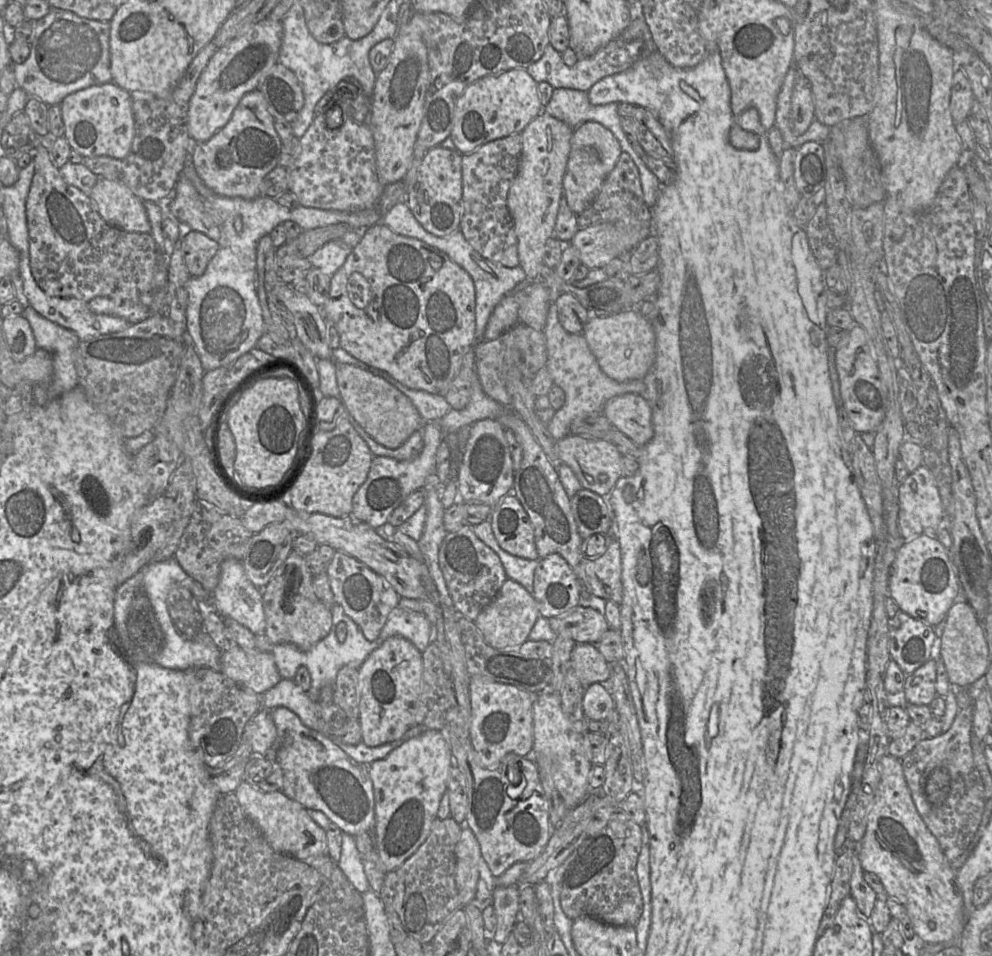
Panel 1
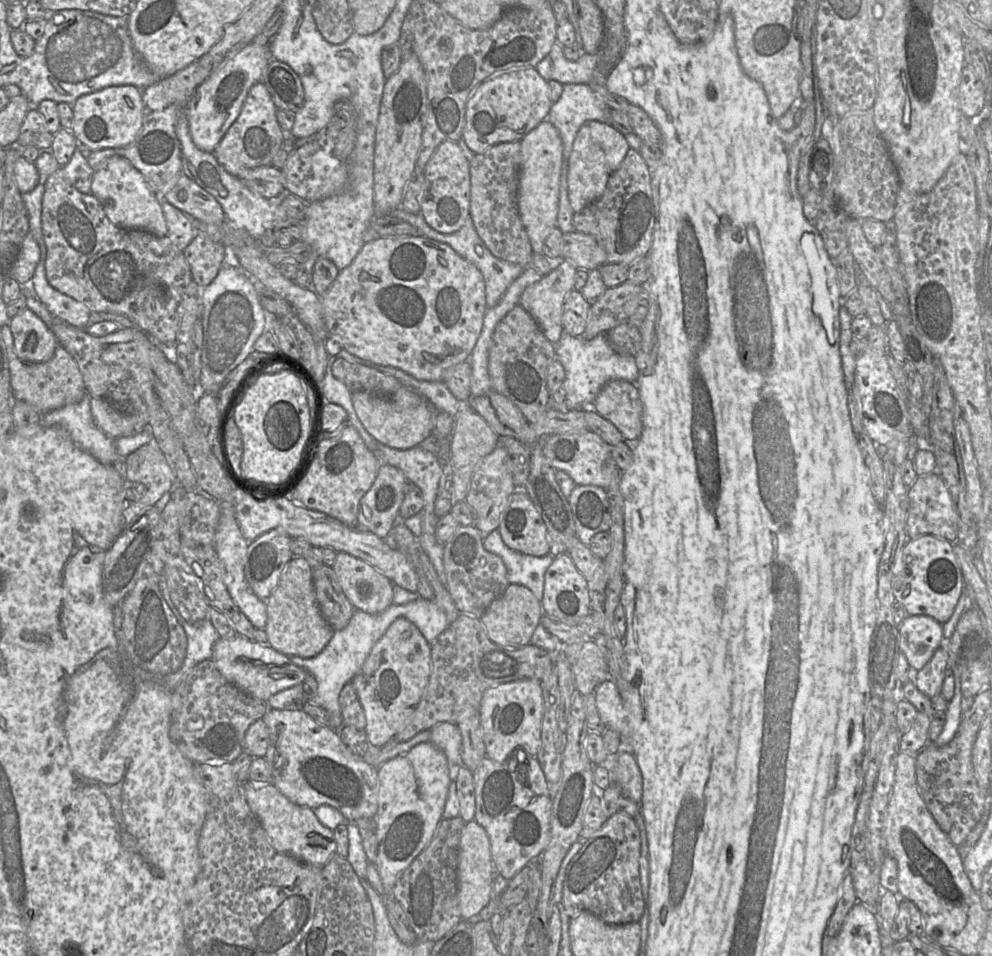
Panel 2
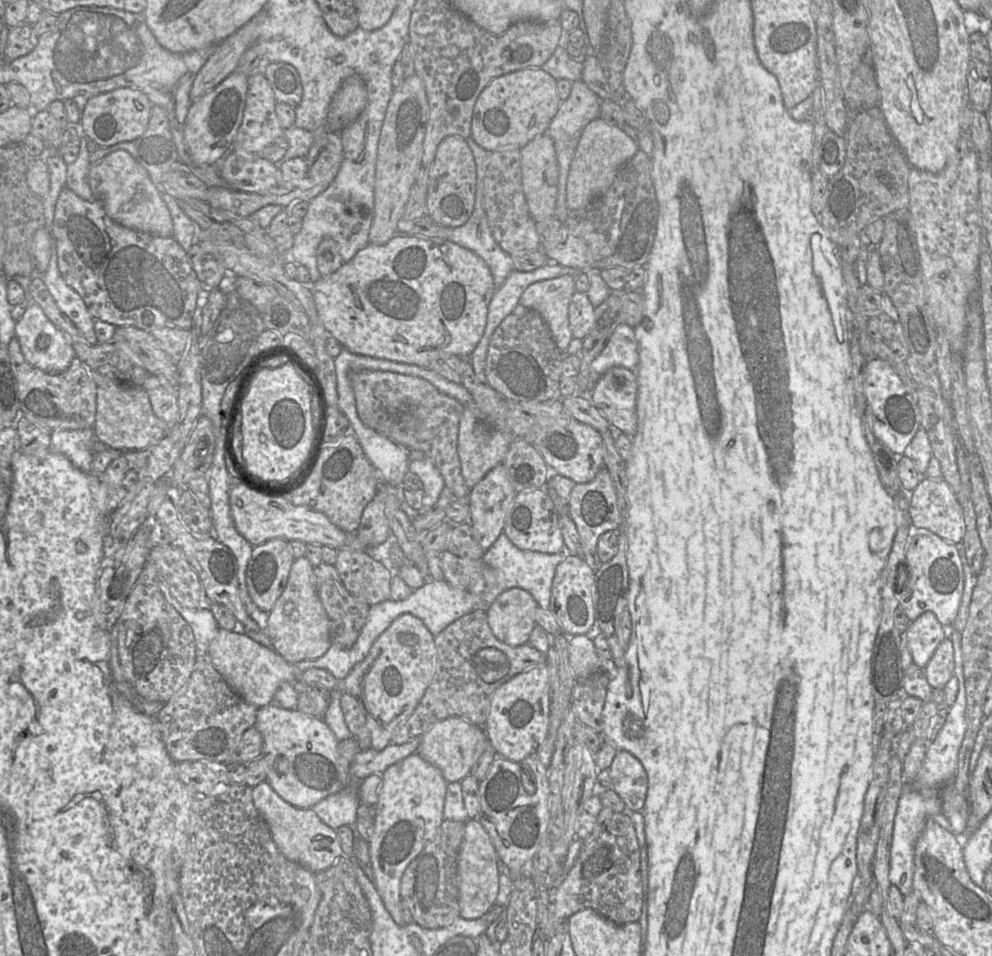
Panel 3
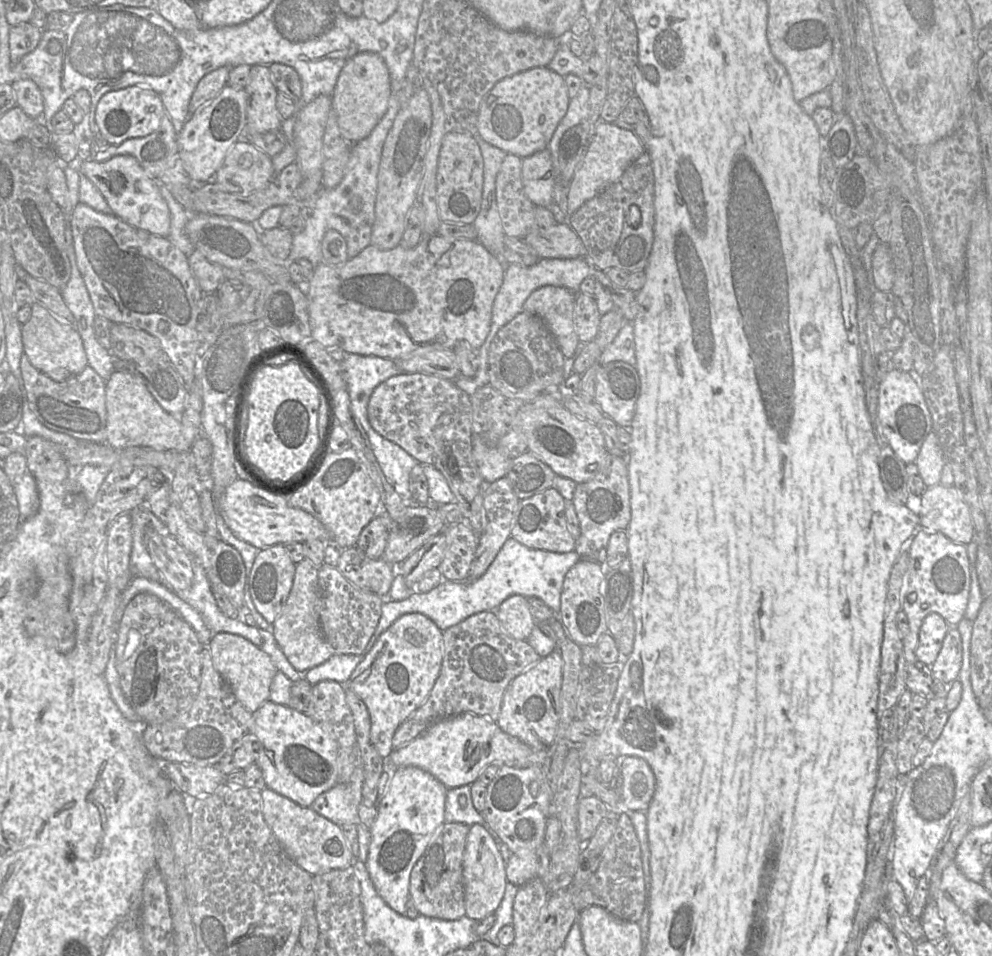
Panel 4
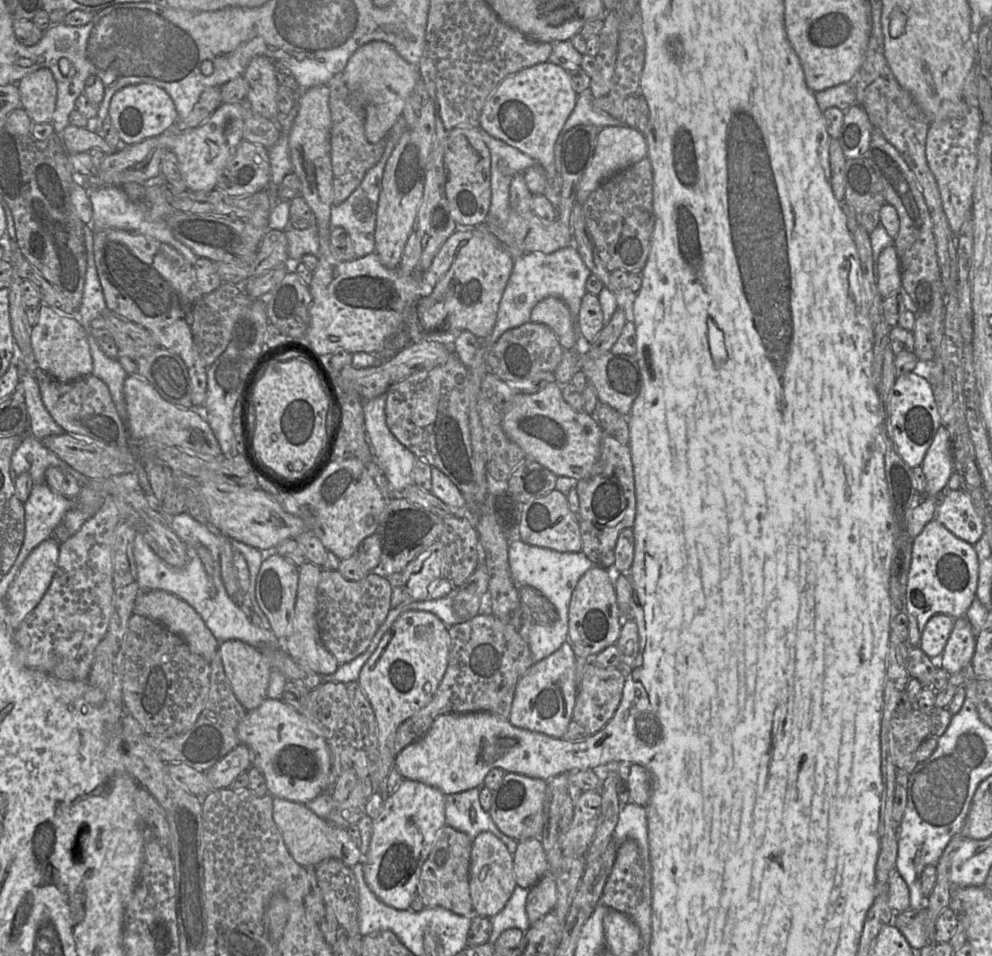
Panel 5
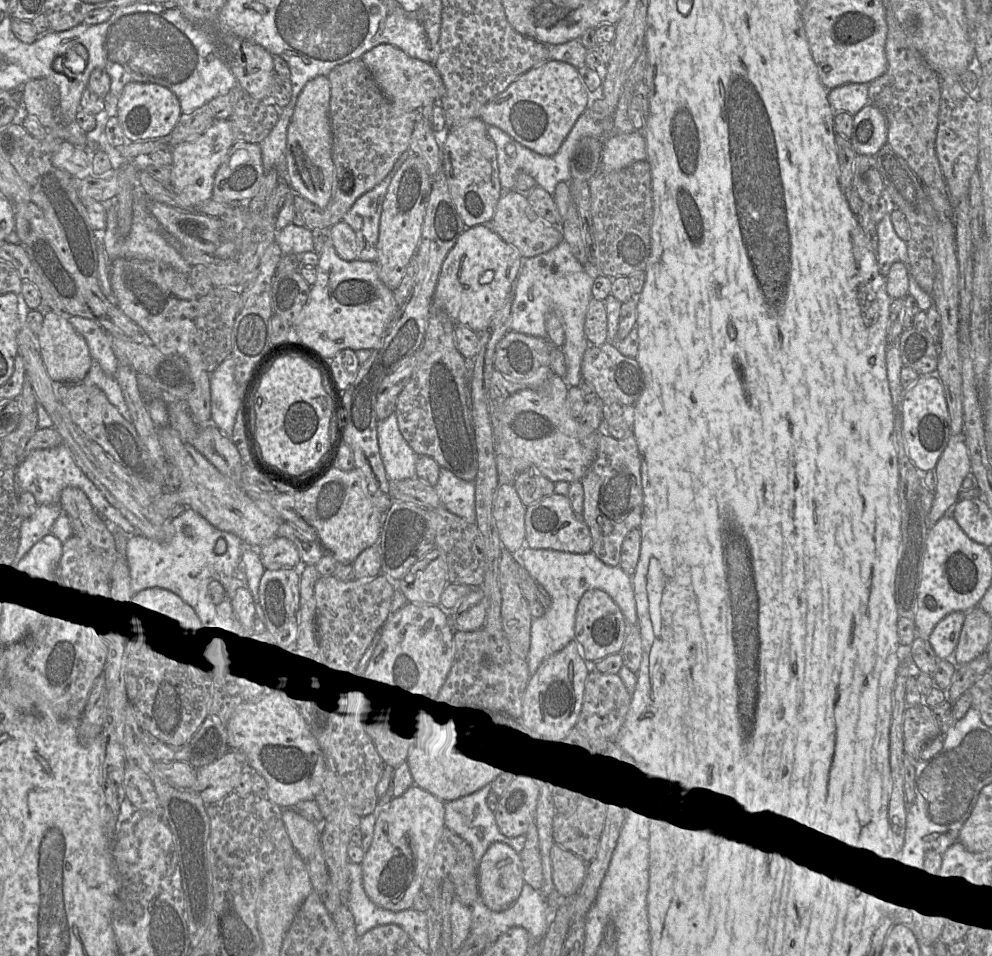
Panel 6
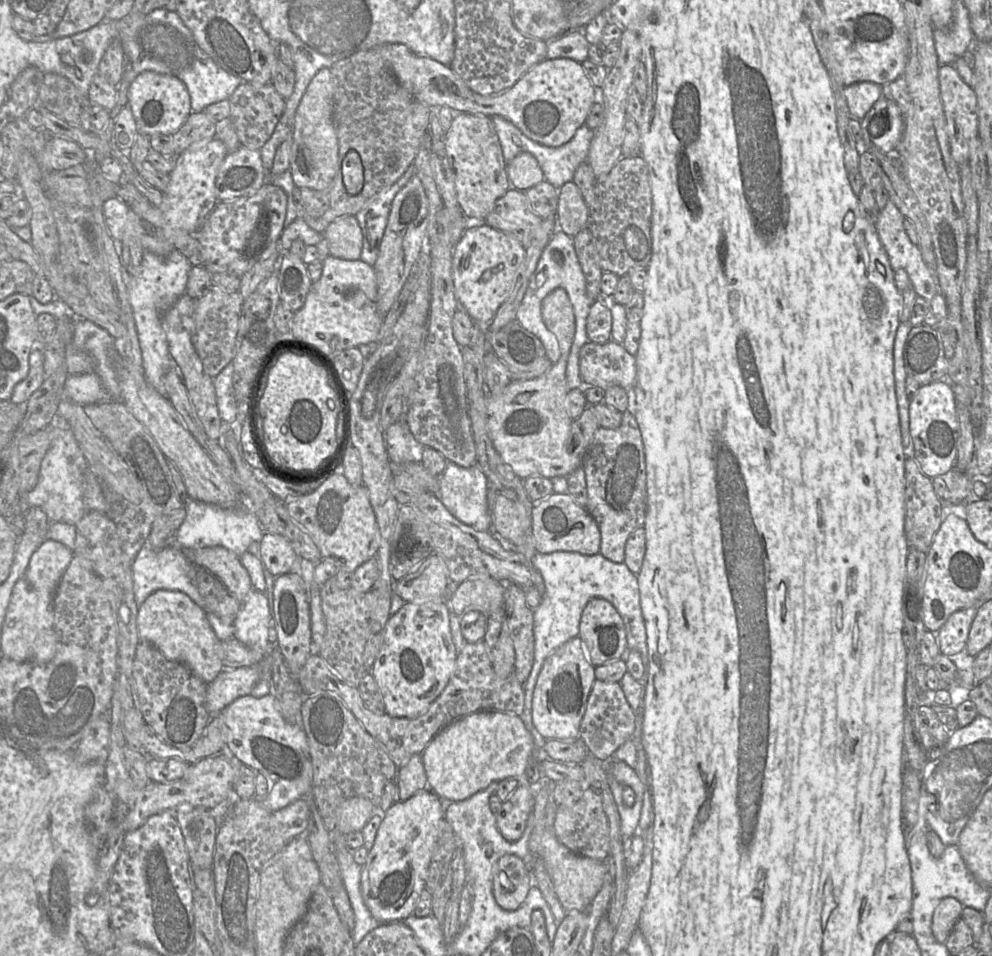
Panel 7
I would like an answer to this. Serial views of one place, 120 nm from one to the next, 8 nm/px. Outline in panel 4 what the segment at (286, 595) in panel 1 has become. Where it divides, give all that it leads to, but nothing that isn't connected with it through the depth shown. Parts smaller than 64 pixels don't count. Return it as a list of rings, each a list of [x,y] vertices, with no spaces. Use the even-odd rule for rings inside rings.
[[[304,558],[296,564],[295,576],[288,598],[272,624],[272,633],[290,664],[300,673],[318,666],[333,654],[320,626],[320,596],[318,594],[318,567]]]

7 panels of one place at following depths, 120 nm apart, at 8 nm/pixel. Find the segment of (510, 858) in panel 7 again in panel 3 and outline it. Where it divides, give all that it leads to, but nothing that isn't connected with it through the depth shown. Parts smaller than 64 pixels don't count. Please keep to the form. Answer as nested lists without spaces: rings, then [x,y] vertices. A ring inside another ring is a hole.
[[[477,819],[465,823],[465,833],[458,853],[458,891],[460,917],[481,918],[496,904],[499,889],[498,856],[493,843]]]

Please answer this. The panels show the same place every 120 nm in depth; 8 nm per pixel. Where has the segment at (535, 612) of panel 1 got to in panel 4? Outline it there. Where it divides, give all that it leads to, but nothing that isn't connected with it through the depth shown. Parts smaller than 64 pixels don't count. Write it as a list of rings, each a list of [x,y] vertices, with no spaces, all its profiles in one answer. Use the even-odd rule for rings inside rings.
[[[520,594],[505,599],[496,609],[496,614],[507,634],[517,640],[527,640],[537,625],[530,611],[529,599]]]

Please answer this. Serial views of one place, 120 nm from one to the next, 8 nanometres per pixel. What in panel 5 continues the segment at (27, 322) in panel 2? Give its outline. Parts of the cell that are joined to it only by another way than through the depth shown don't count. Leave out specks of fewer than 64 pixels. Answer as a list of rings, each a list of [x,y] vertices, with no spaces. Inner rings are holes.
[[[41,304],[39,317],[31,331],[31,345],[40,369],[59,382],[71,382],[92,374],[93,362],[86,332],[76,318],[65,316]]]

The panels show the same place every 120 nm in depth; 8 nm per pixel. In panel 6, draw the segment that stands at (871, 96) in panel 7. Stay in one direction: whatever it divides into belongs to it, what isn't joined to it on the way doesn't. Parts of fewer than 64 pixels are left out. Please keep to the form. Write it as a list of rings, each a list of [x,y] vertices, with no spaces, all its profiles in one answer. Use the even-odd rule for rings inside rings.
[[[848,83],[829,90],[827,98],[831,108],[854,116],[869,103],[868,85]]]

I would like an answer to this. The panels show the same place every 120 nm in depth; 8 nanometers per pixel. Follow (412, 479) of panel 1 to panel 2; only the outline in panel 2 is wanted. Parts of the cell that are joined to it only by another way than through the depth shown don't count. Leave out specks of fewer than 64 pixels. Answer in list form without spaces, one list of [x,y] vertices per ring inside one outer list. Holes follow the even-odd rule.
[[[381,463],[376,478],[359,502],[357,523],[374,533],[379,538],[385,538],[394,524],[401,520],[398,516],[406,490],[407,479],[404,474],[394,466]]]

